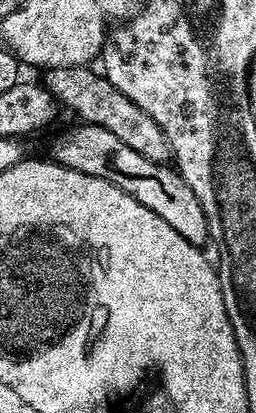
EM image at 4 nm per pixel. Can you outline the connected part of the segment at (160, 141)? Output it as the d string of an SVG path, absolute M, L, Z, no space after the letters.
M75 65L73 69L49 69L43 74L42 84L52 92L52 96L63 108L65 105L70 112L77 113L83 124L106 127L106 131L111 131L117 139L122 139L122 143L138 151L138 155L151 161L167 162L172 156L172 149L162 127L158 127L158 123L154 123L154 119L150 119L150 115L146 115L146 111L142 111L138 103L126 99L126 95L122 95L122 91L118 91L118 87L114 87L108 77L97 70L96 74L94 70L95 68L87 65Z

